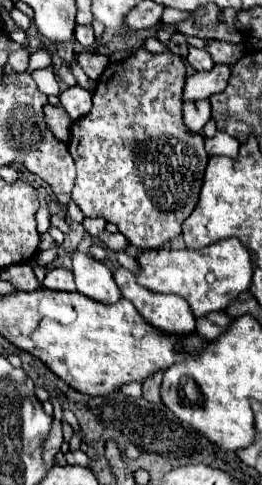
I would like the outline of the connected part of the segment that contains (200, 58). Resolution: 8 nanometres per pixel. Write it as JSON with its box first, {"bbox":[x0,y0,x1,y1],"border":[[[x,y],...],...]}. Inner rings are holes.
{"bbox":[190,47,214,71],"border":[[[190,47],[190,65],[196,71],[210,71],[214,67],[214,61],[210,59],[210,53],[206,49],[198,49],[198,47]]]}

